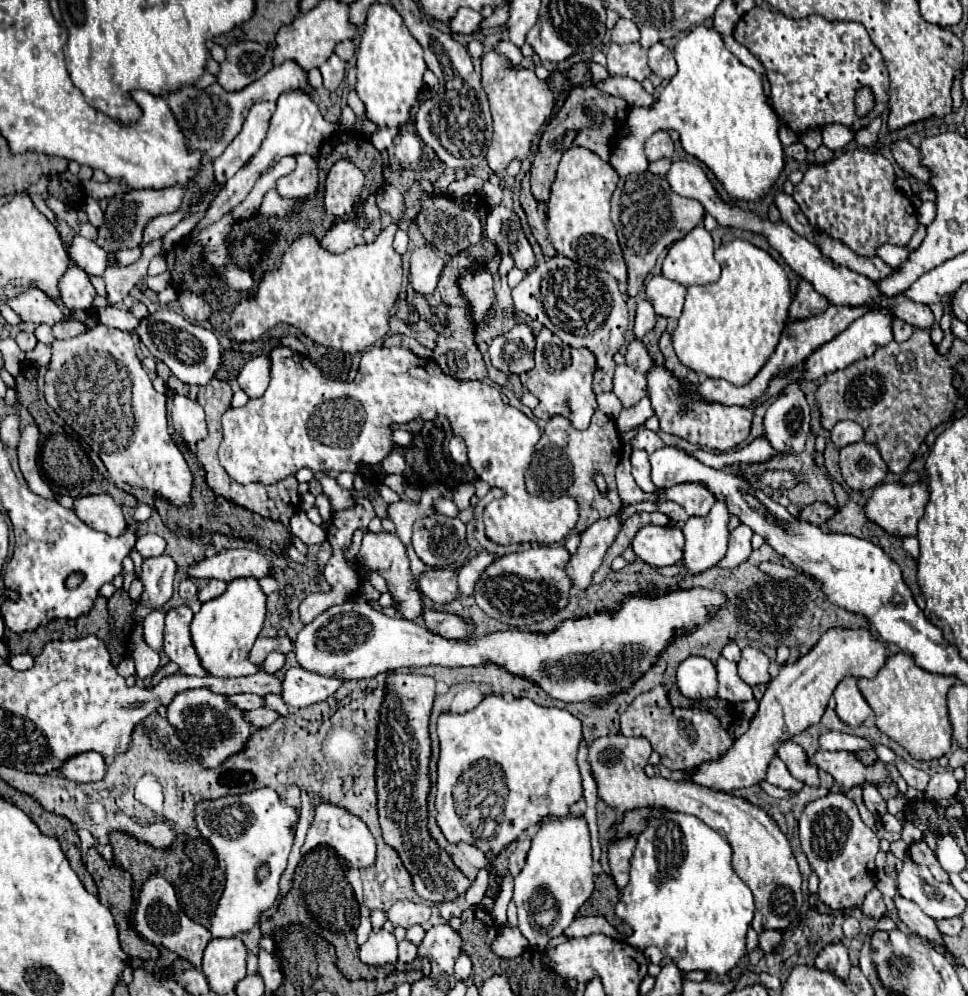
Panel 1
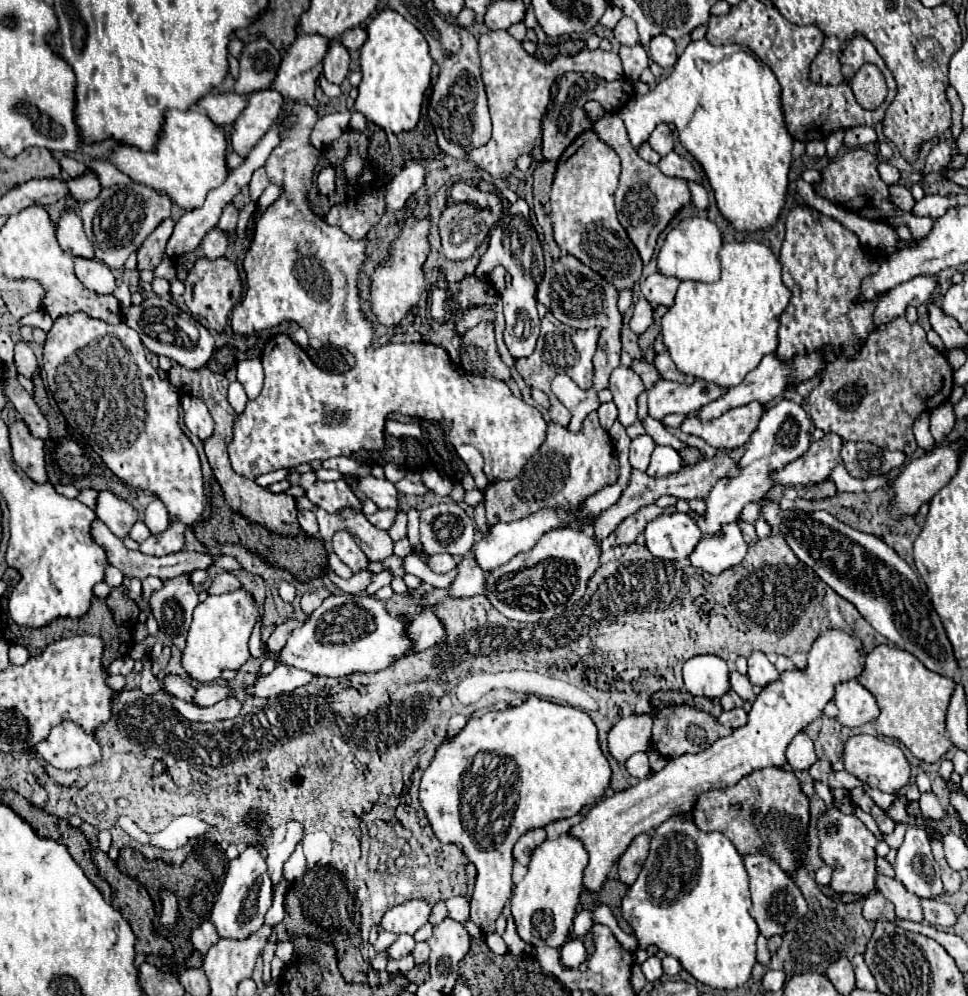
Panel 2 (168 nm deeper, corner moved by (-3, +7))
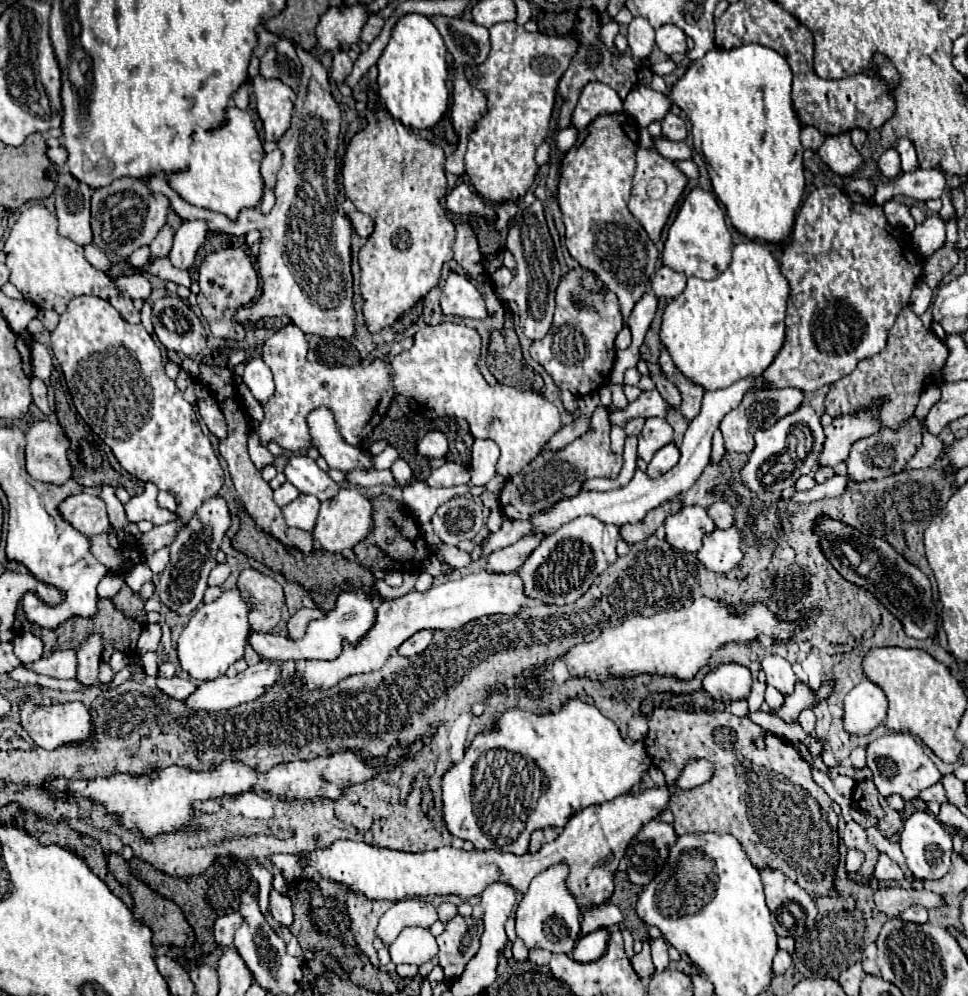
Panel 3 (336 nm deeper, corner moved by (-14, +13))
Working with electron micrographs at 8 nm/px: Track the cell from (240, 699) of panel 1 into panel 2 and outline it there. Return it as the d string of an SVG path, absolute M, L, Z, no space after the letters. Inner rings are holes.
M205 684L199 686L195 692L195 702L199 706L213 706L223 698L231 698L233 696L233 688L229 686L221 686L221 684Z

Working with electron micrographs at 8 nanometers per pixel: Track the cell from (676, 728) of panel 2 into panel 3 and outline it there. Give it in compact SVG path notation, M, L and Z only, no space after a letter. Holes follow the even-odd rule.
M656 708L650 716L650 722L648 722L648 734L644 738L644 746L646 746L646 754L650 756L652 764L664 772L666 776L666 784L668 784L668 790L670 790L670 810L674 814L674 830L678 836L684 836L684 834L698 834L698 832L712 832L712 834L732 834L744 848L744 852L748 854L750 862L758 868L758 870L764 870L764 868L772 868L772 870L782 870L792 882L796 882L800 888L804 888L812 898L820 898L820 896L834 896L836 890L834 890L834 876L836 876L836 868L838 868L838 814L832 810L832 800L830 796L814 782L812 778L812 770L810 766L800 758L798 750L786 742L786 740L780 740L778 736L766 732L762 726L754 724L750 718L738 718L734 716L732 712L728 710L722 710L722 712L686 712L686 710L674 710L674 708ZM758 738L764 738L764 748L758 748L754 742ZM698 758L704 758L708 762L712 762L714 766L714 778L722 778L720 784L700 784L692 790L682 790L678 788L674 782L680 778L682 774L682 768L690 762L690 760L698 760Z

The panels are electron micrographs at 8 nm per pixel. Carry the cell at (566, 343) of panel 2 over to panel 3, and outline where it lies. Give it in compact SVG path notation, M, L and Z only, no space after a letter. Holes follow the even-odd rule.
M574 268L566 272L556 290L556 314L548 334L542 340L532 342L532 358L544 366L562 390L570 390L574 396L586 396L608 380L616 350L614 338L622 330L622 316L618 312L618 298L610 290L590 292L582 286L586 270ZM574 298L584 300L588 308L576 308Z

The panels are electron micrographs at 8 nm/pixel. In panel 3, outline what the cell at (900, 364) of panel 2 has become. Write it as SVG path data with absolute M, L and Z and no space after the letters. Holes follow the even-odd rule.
M910 306L902 308L902 312L896 318L896 324L892 326L888 334L888 344L882 352L862 360L854 372L834 382L826 396L826 412L834 418L846 412L854 412L862 406L872 406L872 402L878 396L888 398L886 404L880 406L880 420L882 426L898 428L902 420L910 418L914 414L916 402L920 392L926 384L932 384L936 378L936 372L946 364L948 350L942 340L938 340L928 328L922 326L920 318L910 310Z

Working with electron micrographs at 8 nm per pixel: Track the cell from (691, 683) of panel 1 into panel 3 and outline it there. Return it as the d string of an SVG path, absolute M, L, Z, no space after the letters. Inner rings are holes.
M722 664L704 678L704 690L718 702L746 700L752 690L750 670L738 664Z

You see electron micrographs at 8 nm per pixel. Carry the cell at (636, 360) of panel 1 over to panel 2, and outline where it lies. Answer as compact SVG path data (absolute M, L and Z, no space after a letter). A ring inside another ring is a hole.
M635 360L631 368L633 368L633 372L637 372L637 374L641 376L641 380L643 380L643 384L645 384L645 388L651 388L651 386L659 380L659 372L657 372L657 368L655 368L653 364L649 364L649 362Z

